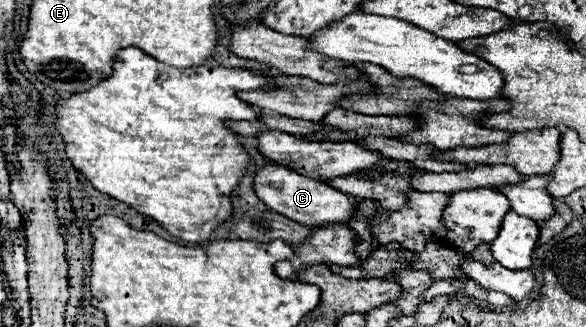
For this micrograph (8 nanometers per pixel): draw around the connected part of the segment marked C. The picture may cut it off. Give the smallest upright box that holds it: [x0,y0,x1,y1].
[254,164,356,226]

